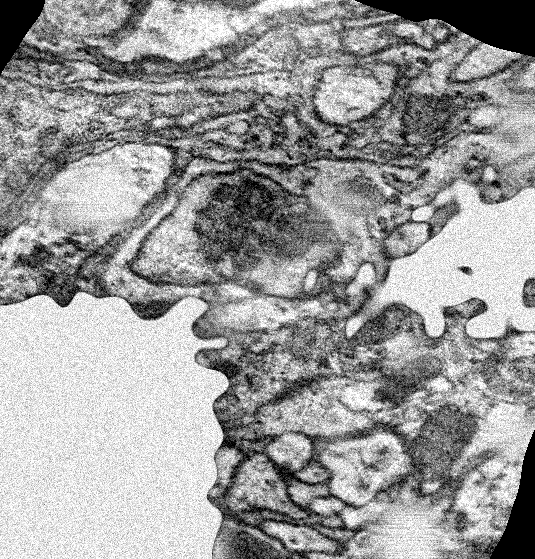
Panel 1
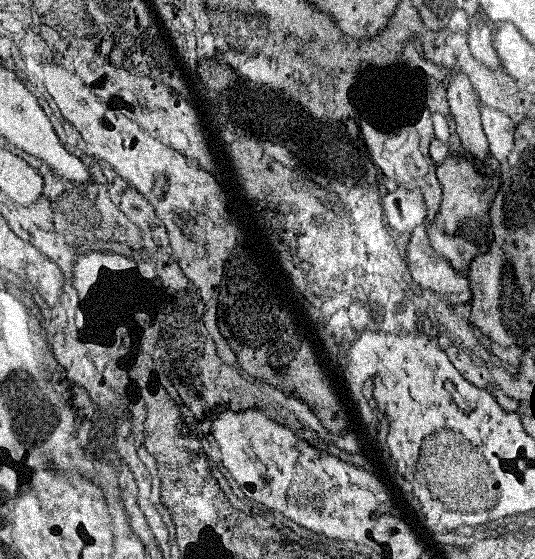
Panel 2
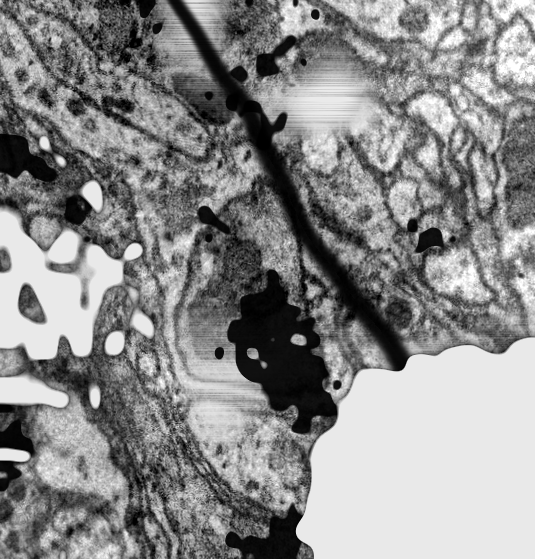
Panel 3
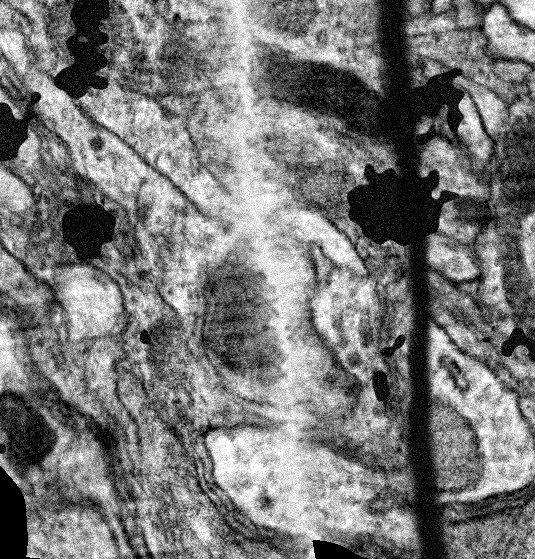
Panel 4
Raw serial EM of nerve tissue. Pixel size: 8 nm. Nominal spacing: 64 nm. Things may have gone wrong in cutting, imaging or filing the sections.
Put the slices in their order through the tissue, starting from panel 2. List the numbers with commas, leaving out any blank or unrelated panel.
2, 4, 1, 3

